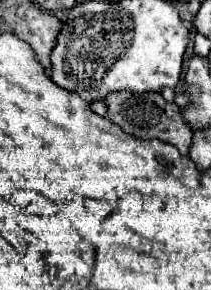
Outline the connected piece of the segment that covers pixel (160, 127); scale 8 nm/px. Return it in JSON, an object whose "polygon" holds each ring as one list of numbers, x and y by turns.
{"polygon":[[117,91,115,95,109,95,109,101,105,99,109,107,109,121,117,123,125,133,141,137,141,139,161,139,165,143,171,143,179,149,181,155,189,155,193,129,185,123,181,109,175,103,167,103,161,93,151,95,133,95,129,91]]}

